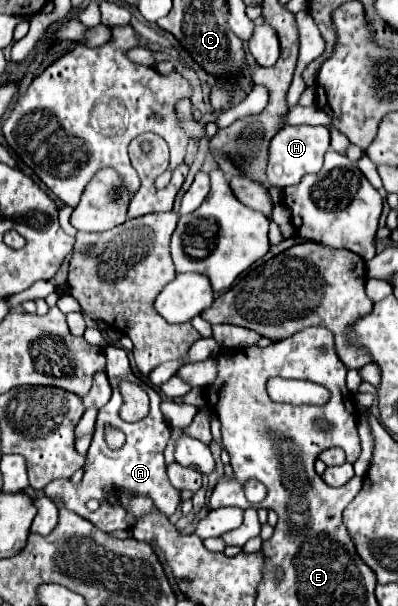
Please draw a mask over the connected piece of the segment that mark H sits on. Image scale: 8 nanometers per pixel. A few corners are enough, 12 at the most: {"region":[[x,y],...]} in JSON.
{"region":[[285,126],[269,144],[267,180],[287,188],[317,174],[327,126]]}

